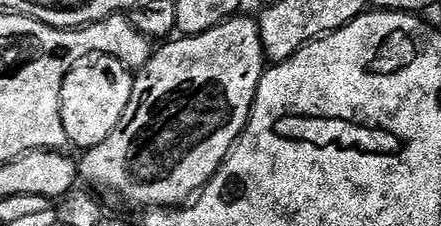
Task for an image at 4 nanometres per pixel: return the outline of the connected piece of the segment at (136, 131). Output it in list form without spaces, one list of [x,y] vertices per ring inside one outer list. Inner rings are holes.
[[[236,17],[230,19],[228,23],[217,25],[217,29],[209,29],[209,33],[200,35],[189,35],[176,38],[174,41],[167,41],[163,47],[152,54],[151,60],[138,72],[135,80],[135,94],[133,110],[129,118],[122,124],[118,131],[112,133],[103,144],[88,150],[81,159],[81,167],[95,183],[100,183],[103,187],[108,187],[115,195],[120,195],[123,199],[128,199],[131,203],[136,203],[142,209],[175,209],[186,204],[192,197],[198,196],[199,192],[211,182],[212,177],[219,171],[219,166],[227,160],[227,155],[239,142],[239,136],[247,127],[247,122],[251,120],[251,110],[255,104],[255,94],[259,88],[259,82],[265,70],[265,60],[263,57],[263,46],[259,36],[259,25],[254,18],[243,19]]]

